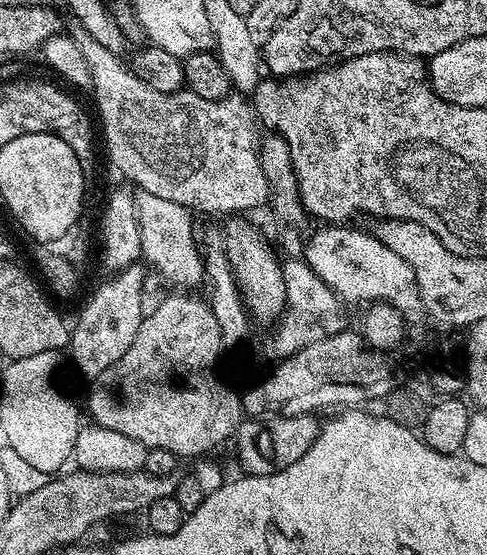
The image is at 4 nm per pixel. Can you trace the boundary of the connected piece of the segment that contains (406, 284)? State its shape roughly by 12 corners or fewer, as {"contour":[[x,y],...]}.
{"contour":[[321,225],[303,259],[349,303],[418,306],[403,259],[374,234]]}

